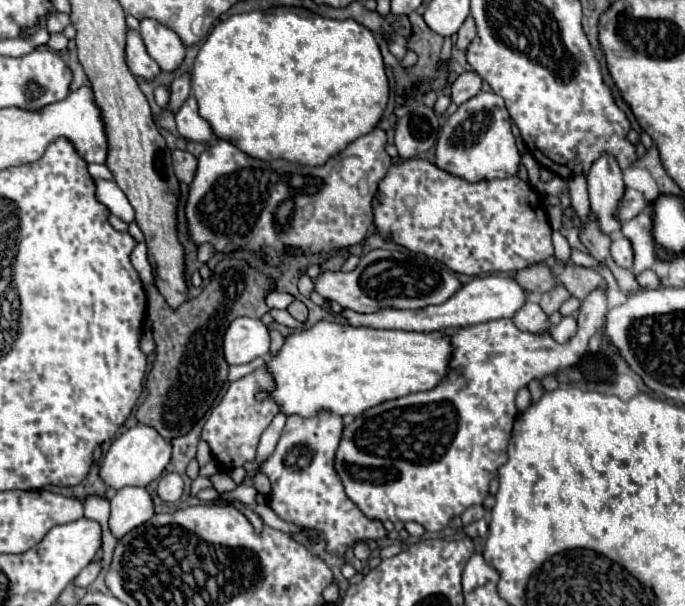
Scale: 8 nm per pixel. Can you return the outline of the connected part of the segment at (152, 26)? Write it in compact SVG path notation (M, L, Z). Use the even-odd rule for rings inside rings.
M144 18L140 20L140 34L148 54L158 62L162 70L172 72L180 66L180 62L184 60L186 46L174 30L166 28L164 24L152 18Z

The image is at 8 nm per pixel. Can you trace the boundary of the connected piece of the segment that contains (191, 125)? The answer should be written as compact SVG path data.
M188 96L188 100L180 106L174 118L176 118L176 128L180 136L194 140L194 142L210 142L214 138L208 122L202 120L198 114L198 104L194 96Z

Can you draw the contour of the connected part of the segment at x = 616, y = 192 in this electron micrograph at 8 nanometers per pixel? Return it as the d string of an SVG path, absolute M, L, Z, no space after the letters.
M602 154L592 168L588 170L588 194L590 206L598 212L598 222L602 224L602 232L612 234L620 230L620 222L614 218L618 202L624 194L622 170L612 154Z

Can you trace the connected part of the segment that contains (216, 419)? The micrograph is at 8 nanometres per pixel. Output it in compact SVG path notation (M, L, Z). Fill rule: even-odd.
M262 368L232 382L228 392L224 394L222 402L212 410L210 418L206 420L206 424L202 428L202 440L208 442L212 456L218 462L222 472L230 472L230 470L254 460L256 446L260 442L262 432L268 428L272 418L280 412L280 408L272 400L264 400L264 402L254 400L254 392L258 392L258 388L262 388L262 386L270 386L270 376L262 376Z

